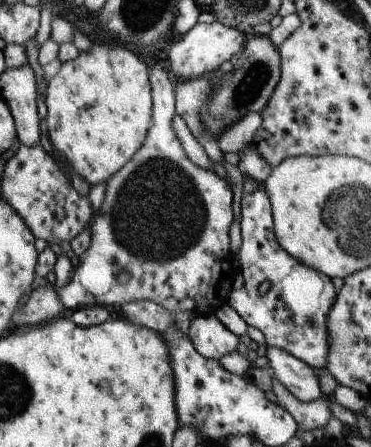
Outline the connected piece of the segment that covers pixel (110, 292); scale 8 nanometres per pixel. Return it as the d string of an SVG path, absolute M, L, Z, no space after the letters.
M156 61L148 71L150 83L150 98L152 99L151 125L146 133L141 147L133 154L127 163L124 163L114 174L111 174L104 191L103 200L92 217L92 222L88 227L90 244L87 249L78 255L78 264L73 267L70 280L62 287L54 290L57 292L58 300L65 309L77 309L85 306L99 305L121 305L127 302L149 300L160 305L164 310L171 313L188 314L190 319L195 316L213 316L216 309L223 304L227 304L228 295L232 290L231 285L234 280L235 267L229 252L229 225L232 221L231 201L233 197L228 184L215 176L211 170L206 170L195 166L185 155L185 152L175 137L171 129L171 117L174 110L174 84L171 75L164 61Z

